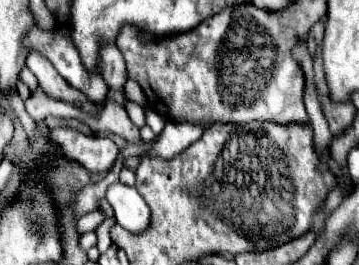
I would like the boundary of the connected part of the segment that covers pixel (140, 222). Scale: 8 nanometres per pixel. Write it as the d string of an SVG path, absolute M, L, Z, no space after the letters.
M123 183L111 185L107 191L107 201L113 207L117 223L123 229L133 235L141 235L147 231L151 211L135 187L127 187Z

